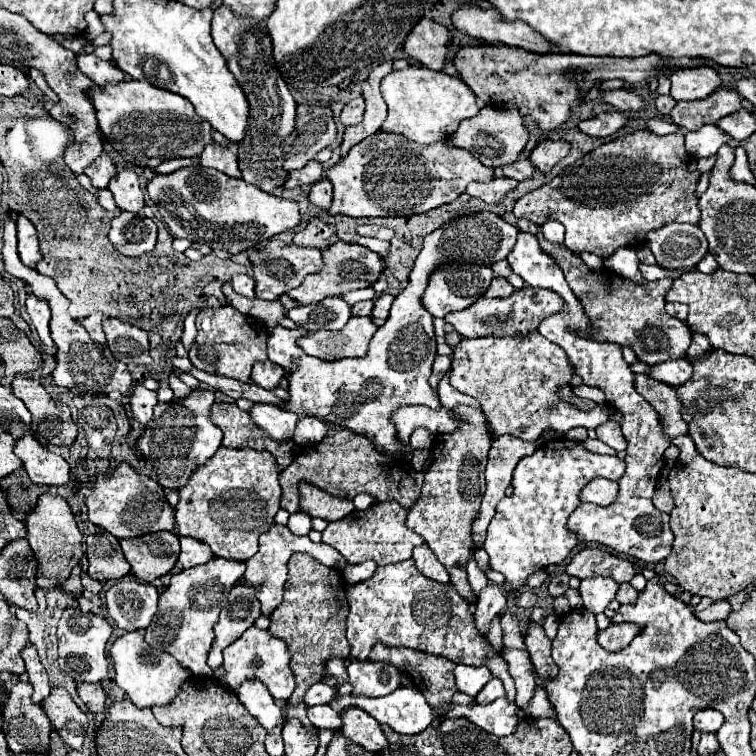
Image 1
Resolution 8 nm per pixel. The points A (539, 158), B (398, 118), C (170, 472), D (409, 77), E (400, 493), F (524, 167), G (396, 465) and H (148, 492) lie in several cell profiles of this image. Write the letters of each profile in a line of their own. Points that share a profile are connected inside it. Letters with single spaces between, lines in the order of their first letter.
A
B D
C
E G
F
H

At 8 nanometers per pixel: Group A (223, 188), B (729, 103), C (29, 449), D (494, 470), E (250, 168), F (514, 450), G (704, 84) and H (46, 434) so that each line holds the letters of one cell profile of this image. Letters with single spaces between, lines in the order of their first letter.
A
B
C
D F
E
G
H

